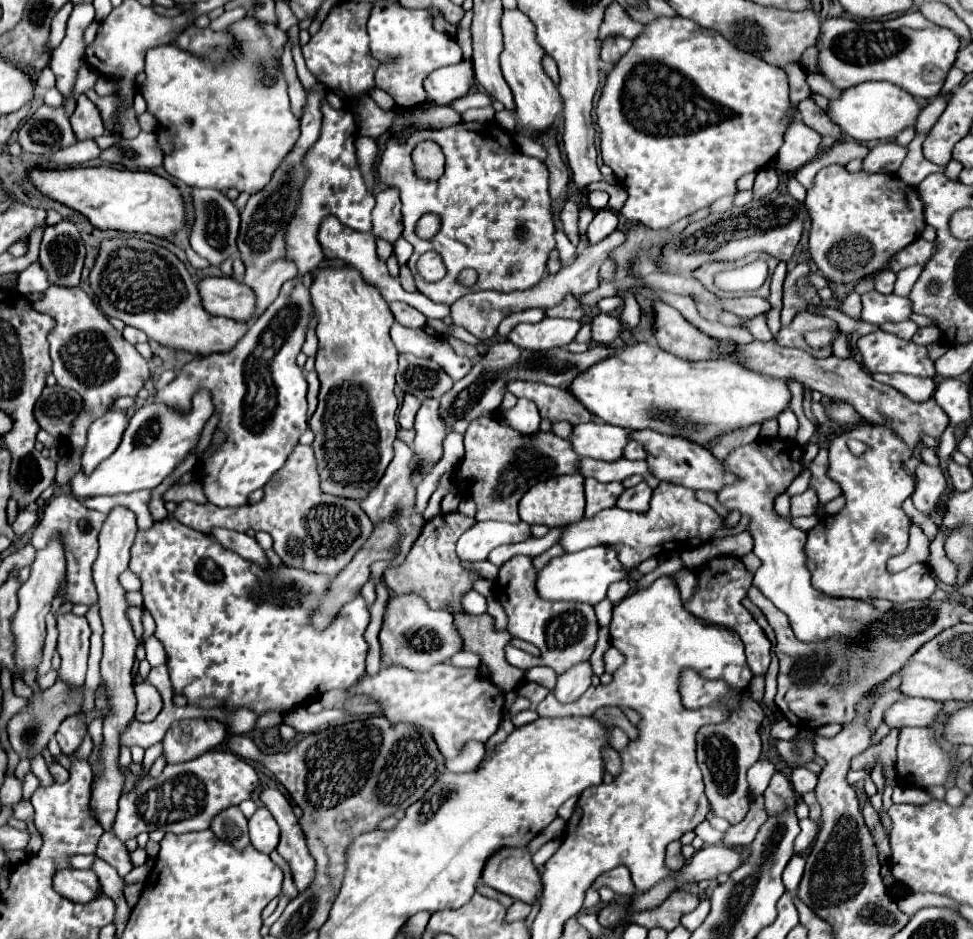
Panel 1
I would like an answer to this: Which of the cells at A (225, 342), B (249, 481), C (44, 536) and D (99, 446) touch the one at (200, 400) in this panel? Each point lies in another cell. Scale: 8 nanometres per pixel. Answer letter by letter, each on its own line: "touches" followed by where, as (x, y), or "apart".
A: apart
B: touches (191, 402)
C: touches (76, 496)
D: touches (110, 454)

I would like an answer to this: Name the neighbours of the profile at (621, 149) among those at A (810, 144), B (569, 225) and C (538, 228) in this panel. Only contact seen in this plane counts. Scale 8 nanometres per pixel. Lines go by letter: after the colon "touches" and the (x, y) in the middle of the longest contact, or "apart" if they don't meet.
A: touches (783, 135)
B: apart
C: apart

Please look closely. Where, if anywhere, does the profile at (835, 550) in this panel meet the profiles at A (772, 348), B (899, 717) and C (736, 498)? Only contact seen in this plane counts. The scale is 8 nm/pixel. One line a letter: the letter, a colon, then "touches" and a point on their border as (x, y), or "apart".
A: touches (892, 431)
B: apart
C: touches (819, 589)

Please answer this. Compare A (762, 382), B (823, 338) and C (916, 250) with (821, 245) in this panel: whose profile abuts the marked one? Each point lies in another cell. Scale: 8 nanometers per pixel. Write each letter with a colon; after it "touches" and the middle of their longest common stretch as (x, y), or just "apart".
A: apart
B: apart
C: touches (901, 249)

